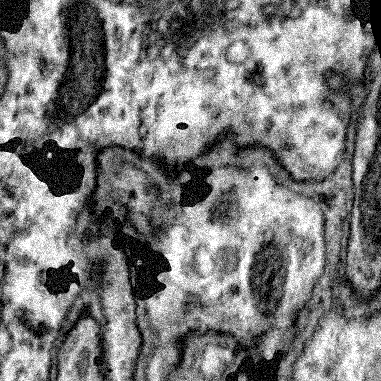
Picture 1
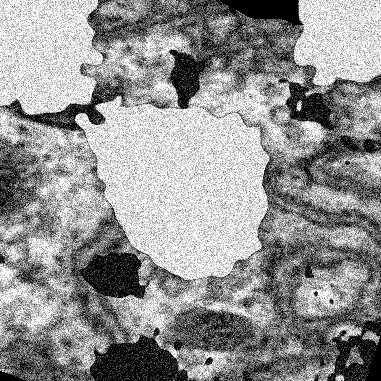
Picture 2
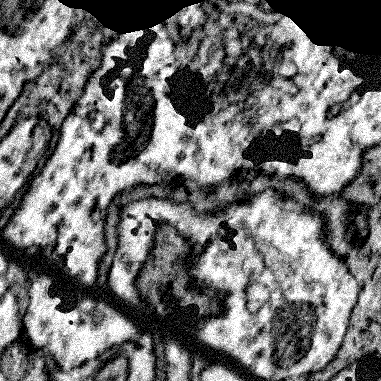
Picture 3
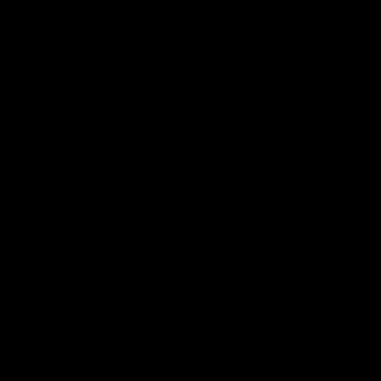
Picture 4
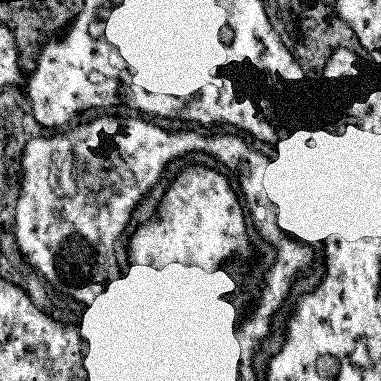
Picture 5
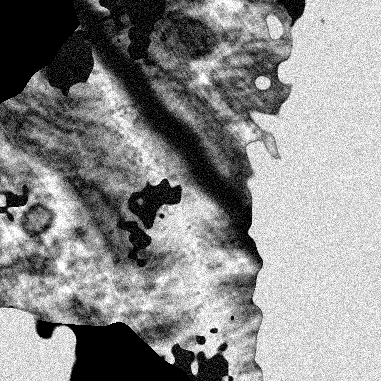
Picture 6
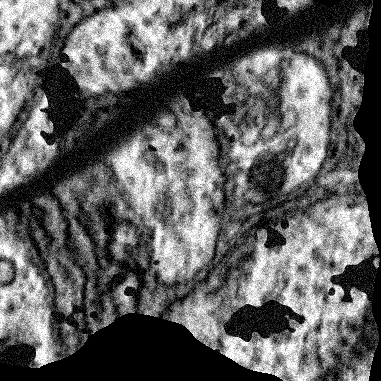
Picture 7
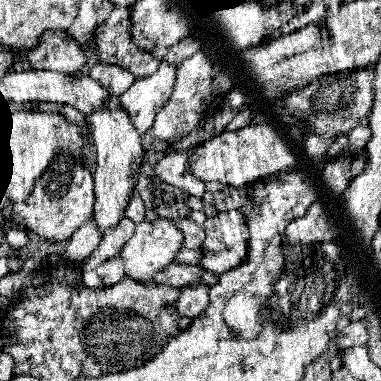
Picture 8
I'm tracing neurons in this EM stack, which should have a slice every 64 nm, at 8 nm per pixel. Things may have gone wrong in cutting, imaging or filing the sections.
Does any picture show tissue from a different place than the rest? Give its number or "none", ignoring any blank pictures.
8

